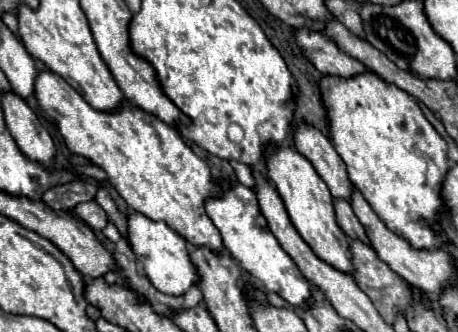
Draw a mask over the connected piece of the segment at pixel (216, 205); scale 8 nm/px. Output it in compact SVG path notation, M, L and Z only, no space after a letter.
M236 182L234 188L224 192L222 198L210 198L206 202L206 212L208 212L210 220L214 222L214 226L220 230L226 250L242 264L242 268L246 272L252 274L254 280L258 280L258 284L264 290L272 290L272 292L280 294L294 308L300 308L300 310L310 308L312 284L302 276L302 272L298 270L294 260L282 250L282 246L274 238L274 234L268 230L266 218L260 216L262 212L260 212L256 194L250 188Z

